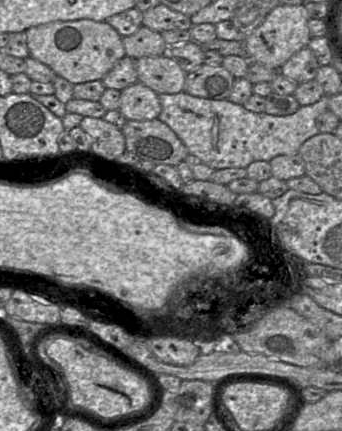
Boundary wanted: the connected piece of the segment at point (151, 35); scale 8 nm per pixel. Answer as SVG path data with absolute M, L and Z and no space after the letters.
M141 26L134 34L123 37L126 55L138 60L147 56L161 56L169 47L163 40L161 32Z

